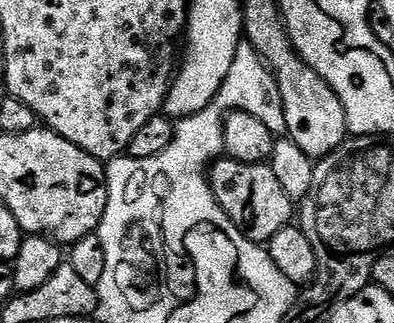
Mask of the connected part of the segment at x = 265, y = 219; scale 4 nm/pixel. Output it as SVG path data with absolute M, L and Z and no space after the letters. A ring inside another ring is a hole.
M218 159L213 162L207 176L217 206L248 241L264 246L294 220L295 202L283 191L269 163L244 165L238 161Z

